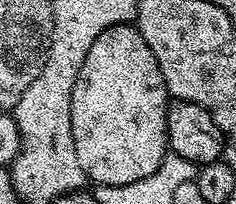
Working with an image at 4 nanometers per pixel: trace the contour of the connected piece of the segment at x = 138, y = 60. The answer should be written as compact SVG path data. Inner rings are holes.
M135 24L115 25L102 31L102 35L94 39L90 51L86 51L82 71L78 71L78 83L74 83L74 95L70 99L74 152L78 155L78 163L82 163L85 178L93 186L125 185L138 183L138 179L146 179L146 175L154 175L169 152L169 104L168 88L162 79L158 59L154 59L154 51L146 47L146 39L142 39Z

